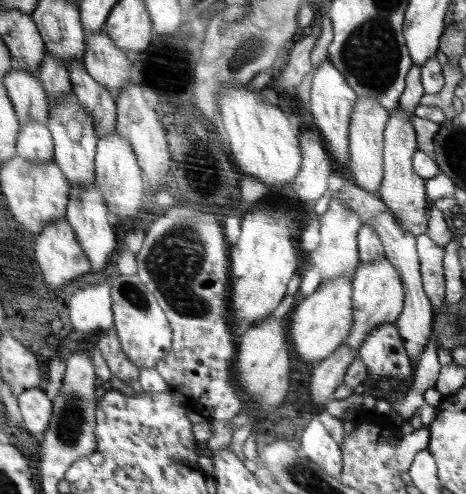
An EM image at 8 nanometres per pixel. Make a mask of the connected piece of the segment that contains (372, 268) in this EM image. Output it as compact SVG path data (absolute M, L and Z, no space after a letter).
M386 257L375 262L365 262L357 266L353 277L354 284L354 323L351 332L343 340L348 348L358 351L371 330L381 326L385 322L395 322L403 312L403 304L406 302L402 277L398 269Z

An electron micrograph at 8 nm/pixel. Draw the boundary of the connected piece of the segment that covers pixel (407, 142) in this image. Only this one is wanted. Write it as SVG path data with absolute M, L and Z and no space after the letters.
M398 105L387 120L386 130L383 132L385 138L385 150L383 151L383 184L378 190L378 198L383 202L396 220L399 220L401 227L410 234L418 236L426 233L426 196L424 196L424 180L412 170L412 154L416 152L416 132L410 124L412 112L403 110Z

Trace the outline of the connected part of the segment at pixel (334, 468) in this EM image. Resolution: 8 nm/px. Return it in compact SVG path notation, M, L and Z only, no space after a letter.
M318 415L311 416L304 432L302 432L300 448L306 458L324 468L330 476L340 476L343 471L343 460L340 446L322 426Z

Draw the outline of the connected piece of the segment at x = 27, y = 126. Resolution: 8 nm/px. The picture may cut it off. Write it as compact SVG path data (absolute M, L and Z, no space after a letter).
M29 120L22 124L19 155L34 164L47 164L55 159L55 138L48 123Z

